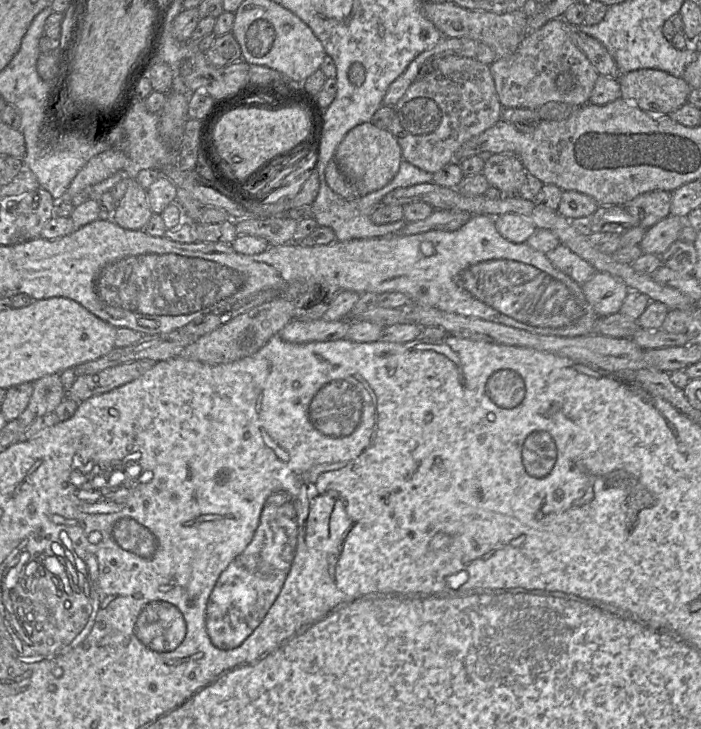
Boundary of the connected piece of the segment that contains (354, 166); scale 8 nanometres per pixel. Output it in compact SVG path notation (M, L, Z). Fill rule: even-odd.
M363 123L350 130L337 147L334 161L345 178L365 196L388 185L399 171L403 160L401 148L395 137L386 129Z

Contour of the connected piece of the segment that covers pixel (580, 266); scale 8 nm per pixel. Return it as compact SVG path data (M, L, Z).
M562 243L547 252L546 256L554 267L580 285L587 282L596 273L592 265Z

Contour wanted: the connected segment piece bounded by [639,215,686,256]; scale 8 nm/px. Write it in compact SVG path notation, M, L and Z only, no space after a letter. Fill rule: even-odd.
M669 215L654 226L648 228L639 243L643 254L662 255L676 240L685 219Z

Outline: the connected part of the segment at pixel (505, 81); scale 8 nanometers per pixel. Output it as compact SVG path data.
M555 18L528 33L517 50L506 57L497 58L489 65L495 90L502 108L536 108L548 102L561 102L580 107L589 103L599 73L587 56L573 43L568 34L568 25L563 18Z

